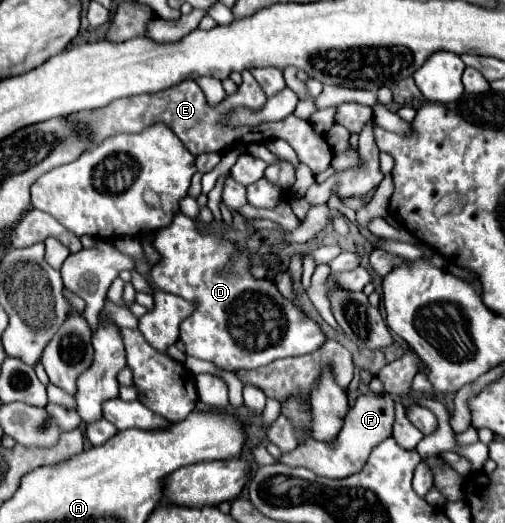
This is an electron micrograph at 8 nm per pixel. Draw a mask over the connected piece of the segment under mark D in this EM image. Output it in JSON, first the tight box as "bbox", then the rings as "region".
{"bbox":[149,212,327,372],"region":[[[177,212],[169,226],[157,230],[153,246],[163,256],[163,260],[151,268],[149,282],[153,282],[157,290],[197,302],[197,310],[181,324],[179,334],[179,338],[187,346],[189,356],[199,360],[211,360],[219,368],[229,372],[239,368],[251,370],[271,364],[277,358],[309,354],[327,340],[323,328],[311,316],[307,316],[307,312],[303,312],[291,300],[287,300],[271,280],[255,280],[249,274],[249,258],[239,254],[235,250],[235,244],[215,234],[199,230],[195,222],[183,212]]]}

